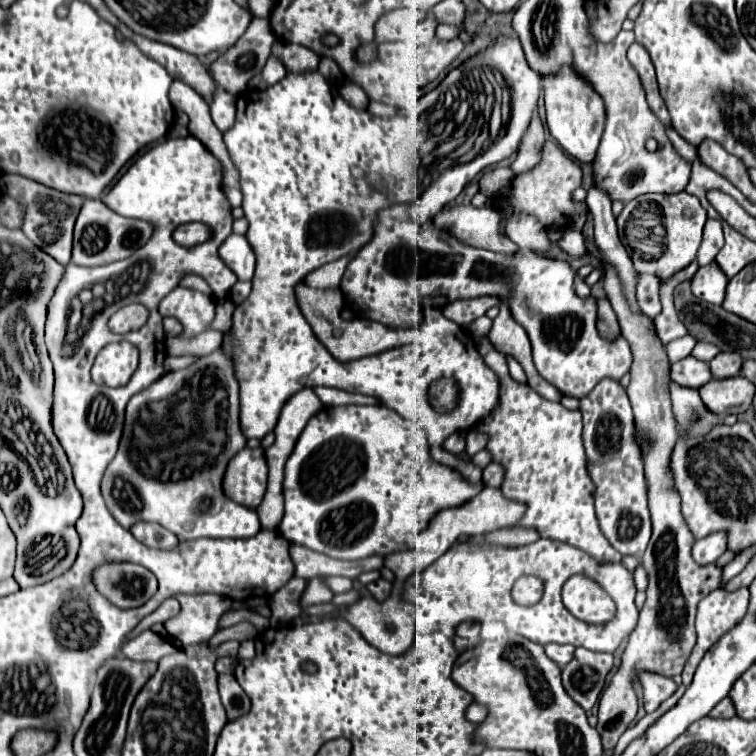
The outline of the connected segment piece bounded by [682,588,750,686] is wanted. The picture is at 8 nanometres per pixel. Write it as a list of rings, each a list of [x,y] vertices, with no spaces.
[[[718,588],[700,600],[698,612],[696,612],[698,642],[682,672],[684,686],[690,686],[696,666],[700,664],[704,654],[710,650],[710,646],[724,632],[734,628],[736,622],[742,620],[742,616],[746,614],[746,608],[748,608],[748,598],[750,598],[748,588],[740,588],[736,592],[726,592],[724,588]]]

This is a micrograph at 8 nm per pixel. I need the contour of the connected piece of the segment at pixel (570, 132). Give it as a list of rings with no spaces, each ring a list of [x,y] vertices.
[[[562,66],[554,74],[544,74],[542,88],[544,88],[546,120],[548,120],[550,134],[572,158],[582,162],[592,162],[604,132],[604,122],[606,122],[602,96],[594,92],[590,82],[582,74],[578,74],[572,66]]]

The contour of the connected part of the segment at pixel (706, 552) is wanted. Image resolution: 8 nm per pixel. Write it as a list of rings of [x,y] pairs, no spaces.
[[[714,532],[694,542],[692,556],[698,564],[710,564],[710,562],[716,562],[726,552],[726,548],[728,548],[726,532]]]

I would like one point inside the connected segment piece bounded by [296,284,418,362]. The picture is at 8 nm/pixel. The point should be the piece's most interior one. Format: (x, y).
(346, 340)

